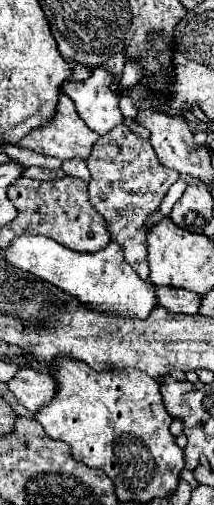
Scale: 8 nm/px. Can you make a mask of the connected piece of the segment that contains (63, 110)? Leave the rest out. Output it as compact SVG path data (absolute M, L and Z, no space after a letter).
M59 93L59 101L57 101L57 111L55 111L55 117L51 121L47 121L45 125L39 125L39 129L33 129L27 137L23 137L19 141L19 147L23 149L33 149L37 153L43 153L43 155L49 155L49 157L57 157L61 161L65 159L73 159L73 157L83 157L87 159L89 153L91 153L91 147L93 143L99 139L99 135L95 131L91 131L83 119L77 115L75 111L75 105L73 101L65 95L65 93Z

